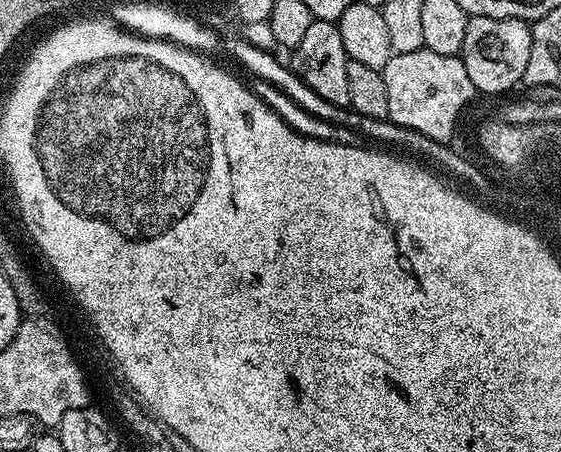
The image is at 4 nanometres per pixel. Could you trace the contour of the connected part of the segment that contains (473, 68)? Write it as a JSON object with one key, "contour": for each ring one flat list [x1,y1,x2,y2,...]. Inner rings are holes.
{"contour":[[474,16,466,23,460,57,464,68,468,68,468,80,472,80,479,95,502,94,523,81,529,51,530,26,523,19]]}

